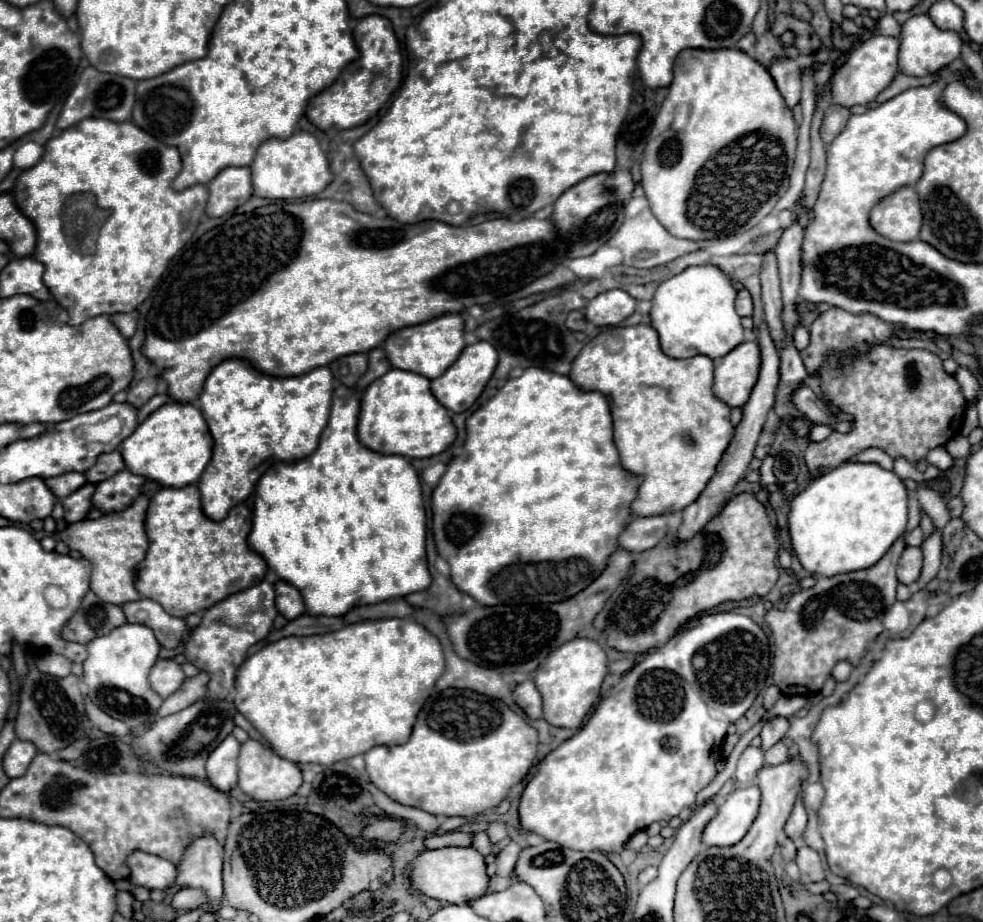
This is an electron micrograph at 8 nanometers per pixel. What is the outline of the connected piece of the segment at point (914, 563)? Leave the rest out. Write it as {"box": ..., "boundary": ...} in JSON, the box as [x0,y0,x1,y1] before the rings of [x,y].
{"box":[897,548,923,584],"boundary":[[[905,548],[897,566],[897,578],[901,584],[913,584],[919,578],[923,566],[921,548]]]}

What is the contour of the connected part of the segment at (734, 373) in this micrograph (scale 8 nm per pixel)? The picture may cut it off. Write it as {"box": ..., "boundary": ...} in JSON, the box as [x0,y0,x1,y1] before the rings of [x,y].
{"box":[713,340,761,408],"boundary":[[[757,340],[741,342],[721,360],[717,360],[713,392],[731,408],[743,406],[757,382],[759,366],[761,350]]]}

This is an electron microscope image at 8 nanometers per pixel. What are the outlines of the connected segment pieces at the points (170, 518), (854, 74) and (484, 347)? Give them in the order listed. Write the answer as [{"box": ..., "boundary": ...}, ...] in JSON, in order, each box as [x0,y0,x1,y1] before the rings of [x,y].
[{"box":[135,484,267,618],"boundary":[[[189,484],[183,488],[161,488],[151,498],[147,518],[145,518],[149,550],[145,560],[137,564],[137,580],[135,580],[137,592],[145,598],[159,602],[165,612],[185,618],[189,614],[207,610],[209,606],[221,602],[223,598],[249,588],[251,584],[261,582],[267,572],[267,562],[263,560],[263,556],[253,552],[247,544],[251,520],[253,520],[253,514],[245,504],[235,504],[229,516],[221,522],[209,520],[201,510],[197,484]]]},{"box":[833,36,899,108],"boundary":[[[871,36],[869,40],[865,40],[857,50],[851,52],[847,62],[835,72],[833,102],[841,102],[841,106],[849,106],[849,108],[855,104],[873,102],[875,96],[881,90],[885,90],[899,72],[897,50],[899,50],[899,40],[893,36]]]},{"box":[433,342,497,412],"boundary":[[[477,342],[471,346],[465,346],[461,356],[447,368],[447,372],[433,380],[433,394],[437,394],[437,400],[451,412],[465,412],[471,408],[471,404],[479,398],[485,384],[493,376],[493,370],[497,366],[497,350],[489,342]]]}]

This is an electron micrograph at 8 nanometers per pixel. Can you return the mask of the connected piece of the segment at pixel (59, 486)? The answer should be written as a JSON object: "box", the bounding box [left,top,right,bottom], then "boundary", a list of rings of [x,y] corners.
{"box":[45,472,87,498],"boundary":[[[69,472],[69,474],[61,474],[61,476],[57,476],[57,478],[45,480],[45,484],[53,490],[53,494],[57,494],[57,498],[65,498],[65,496],[73,494],[73,492],[79,490],[85,482],[87,482],[87,478],[85,478],[85,474],[81,474],[81,472]]]}

